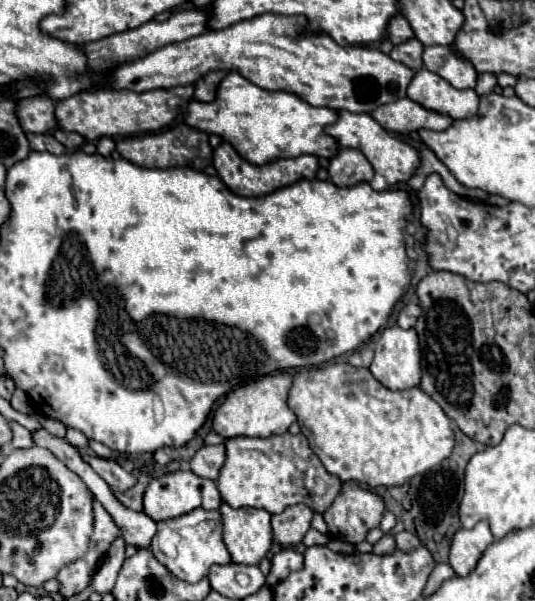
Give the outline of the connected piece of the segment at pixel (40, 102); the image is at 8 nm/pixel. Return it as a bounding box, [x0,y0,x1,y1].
[16,96,58,134]

